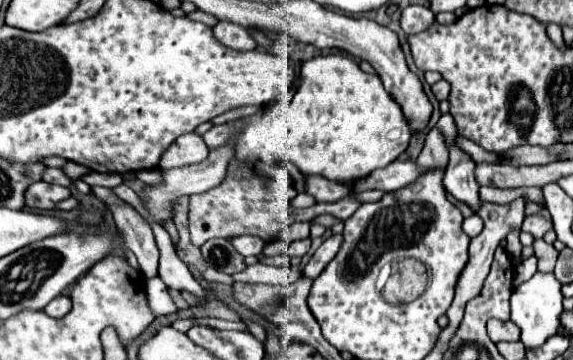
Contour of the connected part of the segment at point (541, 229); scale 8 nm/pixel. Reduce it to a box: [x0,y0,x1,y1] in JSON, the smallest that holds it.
[523,215,553,237]

